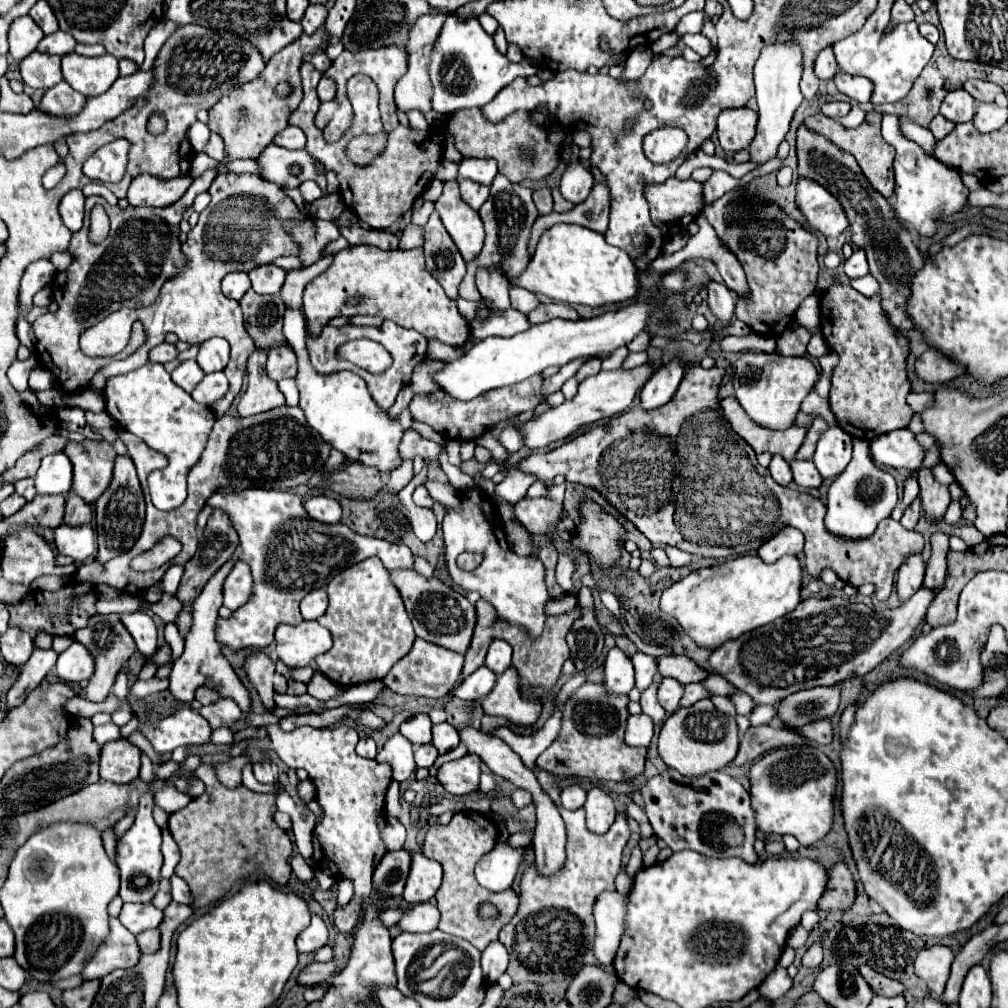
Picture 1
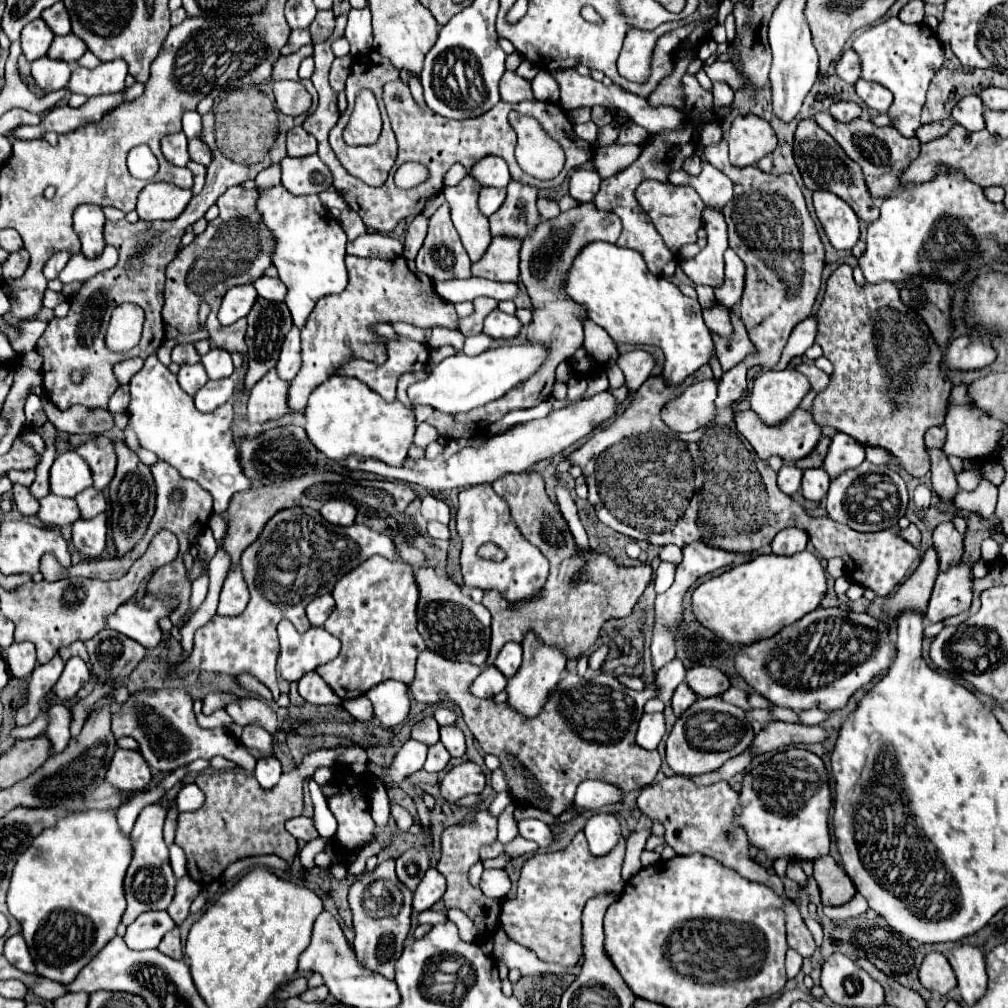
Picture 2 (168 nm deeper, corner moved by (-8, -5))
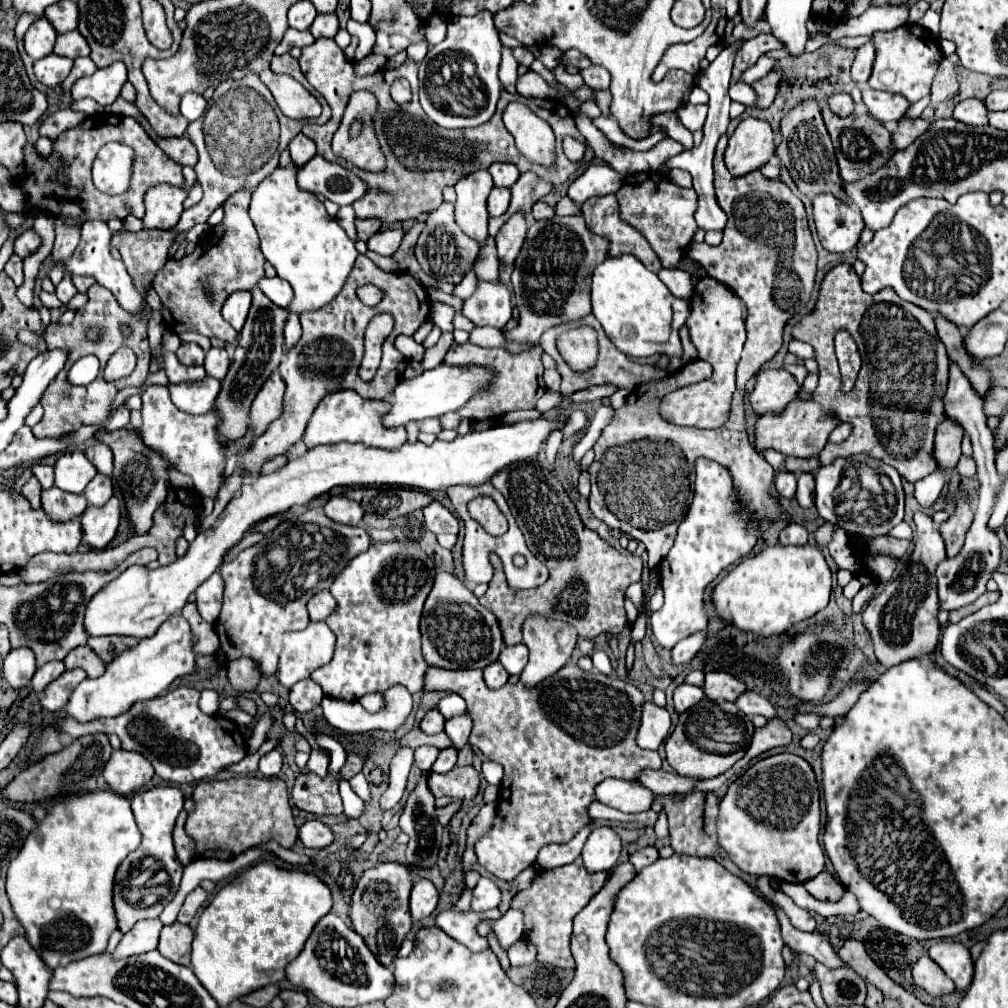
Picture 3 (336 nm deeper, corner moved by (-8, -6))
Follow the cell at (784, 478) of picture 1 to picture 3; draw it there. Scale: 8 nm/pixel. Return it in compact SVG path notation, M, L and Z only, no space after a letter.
M781 471L775 479L775 487L777 487L777 493L781 497L795 497L795 489L797 489L797 477L791 473L791 471Z

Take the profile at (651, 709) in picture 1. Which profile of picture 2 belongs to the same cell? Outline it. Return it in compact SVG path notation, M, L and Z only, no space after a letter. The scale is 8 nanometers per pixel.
M673 658L671 662L667 662L667 666L663 666L657 676L655 676L655 682L659 686L659 692L657 692L657 698L663 700L665 704L671 700L673 696L673 690L685 680L685 666L679 658Z

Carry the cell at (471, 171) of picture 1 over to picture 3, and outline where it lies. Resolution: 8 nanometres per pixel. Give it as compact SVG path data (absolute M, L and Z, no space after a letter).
M491 163L487 171L491 173L495 187L511 187L519 179L519 171L513 163Z

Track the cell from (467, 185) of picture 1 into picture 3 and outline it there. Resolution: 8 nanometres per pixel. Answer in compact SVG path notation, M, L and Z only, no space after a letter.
M493 187L491 193L489 193L489 199L487 199L487 209L489 209L489 215L491 217L499 217L507 211L509 207L509 201L511 201L511 193L509 189L501 189L501 187Z

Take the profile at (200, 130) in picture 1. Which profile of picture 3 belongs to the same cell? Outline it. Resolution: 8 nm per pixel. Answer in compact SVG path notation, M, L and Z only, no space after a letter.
M187 93L183 97L183 101L181 101L181 115L187 121L197 121L199 117L203 117L205 107L207 107L207 101L203 99L203 95L199 95L199 93Z

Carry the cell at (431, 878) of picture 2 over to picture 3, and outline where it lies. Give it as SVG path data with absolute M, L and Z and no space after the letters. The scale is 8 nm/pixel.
M429 879L417 881L411 889L411 917L419 921L431 915L437 907L437 899L439 899L439 891Z

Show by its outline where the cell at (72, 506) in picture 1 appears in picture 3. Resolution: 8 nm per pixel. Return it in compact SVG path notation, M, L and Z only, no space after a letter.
M95 475L95 479L91 479L91 483L87 485L87 489L83 491L85 499L89 505L93 507L103 507L111 497L113 497L113 483L111 477L105 475Z

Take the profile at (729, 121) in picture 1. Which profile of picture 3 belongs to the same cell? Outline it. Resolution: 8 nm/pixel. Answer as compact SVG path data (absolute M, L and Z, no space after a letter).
M747 117L743 119L725 149L725 163L731 175L747 175L765 165L775 155L773 131L767 121Z

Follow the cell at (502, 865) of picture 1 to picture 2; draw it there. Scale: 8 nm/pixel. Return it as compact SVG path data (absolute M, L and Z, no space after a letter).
M485 870L479 888L489 898L505 898L511 888L511 880L505 870Z

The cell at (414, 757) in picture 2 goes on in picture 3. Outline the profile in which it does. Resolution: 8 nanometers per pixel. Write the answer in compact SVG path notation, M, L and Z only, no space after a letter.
M423 745L423 747L415 749L415 765L417 765L423 773L427 773L427 771L431 769L431 765L435 763L437 755L439 755L439 749L437 749L437 747L427 747L427 745Z

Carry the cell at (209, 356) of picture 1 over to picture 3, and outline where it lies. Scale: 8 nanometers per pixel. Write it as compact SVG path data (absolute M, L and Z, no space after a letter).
M211 347L205 355L205 371L209 377L215 377L215 379L223 379L227 377L227 371L229 371L229 357L227 357L227 351L225 349L215 349Z

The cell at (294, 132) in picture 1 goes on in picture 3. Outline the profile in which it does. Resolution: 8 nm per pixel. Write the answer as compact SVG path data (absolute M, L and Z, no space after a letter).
M299 133L291 143L289 143L289 151L291 151L291 159L297 167L301 167L303 163L307 163L311 157L315 157L315 143L305 137L303 133Z

